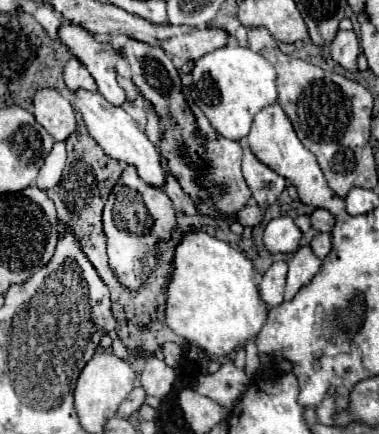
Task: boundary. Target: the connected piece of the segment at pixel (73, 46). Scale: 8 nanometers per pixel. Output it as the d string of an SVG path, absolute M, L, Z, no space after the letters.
M64 21L60 25L58 37L60 37L60 43L66 45L70 53L86 65L86 69L90 71L90 75L98 85L100 95L112 105L122 105L126 101L126 93L116 81L114 67L116 67L118 53L112 47L112 43L98 41L94 33L70 21Z

